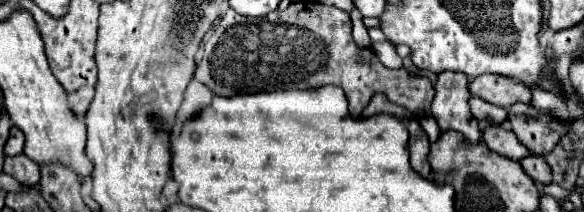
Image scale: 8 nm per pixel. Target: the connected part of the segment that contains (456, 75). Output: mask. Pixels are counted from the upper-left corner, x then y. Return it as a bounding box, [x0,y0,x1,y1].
[432,72,482,144]

